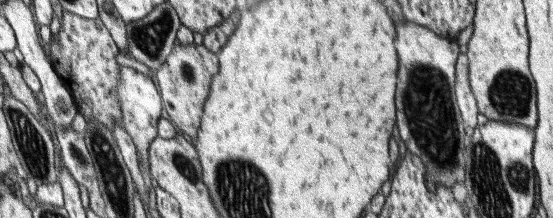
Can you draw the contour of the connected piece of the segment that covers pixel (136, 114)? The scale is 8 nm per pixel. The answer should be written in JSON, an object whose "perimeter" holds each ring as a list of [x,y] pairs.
{"perimeter":[[[119,65],[119,85],[117,85],[117,99],[119,99],[119,107],[121,107],[121,127],[125,129],[125,133],[131,137],[133,145],[135,145],[135,151],[137,151],[137,165],[139,165],[139,175],[143,179],[143,185],[145,185],[145,195],[141,197],[147,197],[147,189],[153,185],[151,181],[151,175],[149,175],[149,163],[147,163],[147,149],[151,145],[151,141],[155,139],[157,135],[157,119],[159,119],[159,111],[161,111],[161,95],[157,95],[155,91],[155,85],[151,83],[149,77],[145,77],[143,73],[131,69],[131,67],[121,67]]]}

